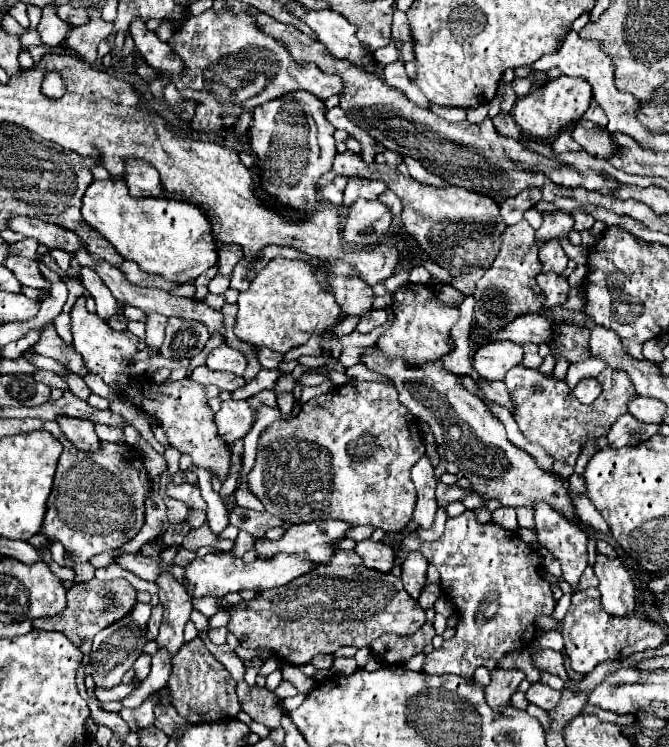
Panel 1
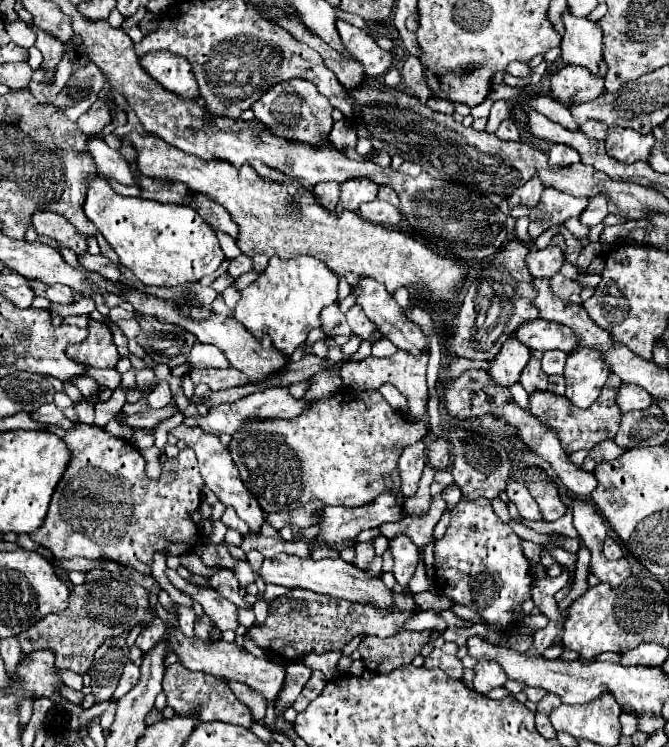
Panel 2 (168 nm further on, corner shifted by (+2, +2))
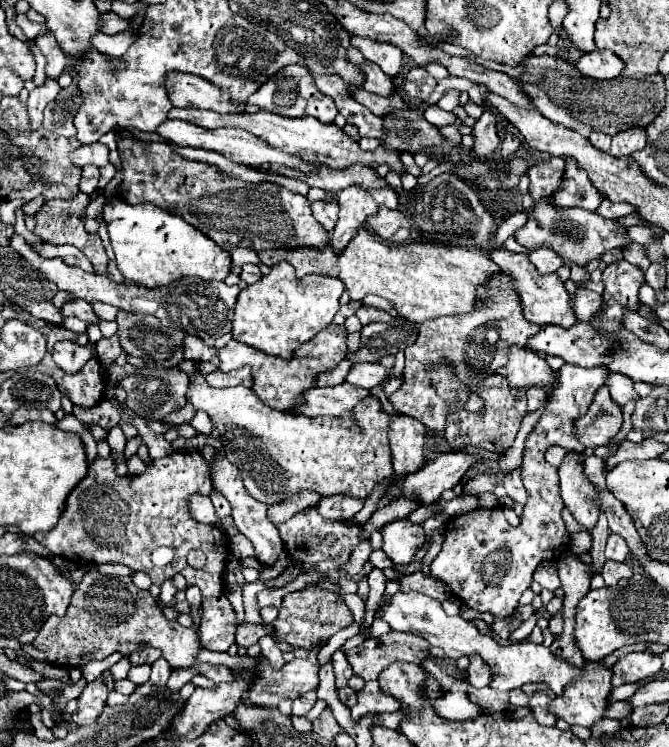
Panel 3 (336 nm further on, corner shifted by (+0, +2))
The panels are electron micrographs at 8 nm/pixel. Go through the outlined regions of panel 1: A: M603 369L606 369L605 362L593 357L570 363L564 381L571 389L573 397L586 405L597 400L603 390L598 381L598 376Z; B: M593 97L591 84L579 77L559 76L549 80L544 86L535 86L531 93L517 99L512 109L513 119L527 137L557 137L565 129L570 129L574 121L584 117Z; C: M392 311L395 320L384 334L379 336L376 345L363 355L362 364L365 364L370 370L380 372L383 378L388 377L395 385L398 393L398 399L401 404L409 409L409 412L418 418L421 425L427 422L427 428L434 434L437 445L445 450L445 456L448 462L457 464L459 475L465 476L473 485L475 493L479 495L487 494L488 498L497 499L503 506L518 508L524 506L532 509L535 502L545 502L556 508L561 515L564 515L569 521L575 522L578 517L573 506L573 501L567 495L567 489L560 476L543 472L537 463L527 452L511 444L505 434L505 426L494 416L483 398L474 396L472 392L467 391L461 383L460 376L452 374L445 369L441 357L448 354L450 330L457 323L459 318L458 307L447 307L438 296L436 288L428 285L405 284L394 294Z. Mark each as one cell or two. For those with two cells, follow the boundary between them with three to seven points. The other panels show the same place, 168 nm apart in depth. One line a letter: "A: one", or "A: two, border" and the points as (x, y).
A: two, border (597, 377), (583, 377), (573, 387), (572, 391)
B: one
C: two, border (376, 344), (384, 358), (401, 358), (410, 366), (422, 366), (427, 362), (439, 361)

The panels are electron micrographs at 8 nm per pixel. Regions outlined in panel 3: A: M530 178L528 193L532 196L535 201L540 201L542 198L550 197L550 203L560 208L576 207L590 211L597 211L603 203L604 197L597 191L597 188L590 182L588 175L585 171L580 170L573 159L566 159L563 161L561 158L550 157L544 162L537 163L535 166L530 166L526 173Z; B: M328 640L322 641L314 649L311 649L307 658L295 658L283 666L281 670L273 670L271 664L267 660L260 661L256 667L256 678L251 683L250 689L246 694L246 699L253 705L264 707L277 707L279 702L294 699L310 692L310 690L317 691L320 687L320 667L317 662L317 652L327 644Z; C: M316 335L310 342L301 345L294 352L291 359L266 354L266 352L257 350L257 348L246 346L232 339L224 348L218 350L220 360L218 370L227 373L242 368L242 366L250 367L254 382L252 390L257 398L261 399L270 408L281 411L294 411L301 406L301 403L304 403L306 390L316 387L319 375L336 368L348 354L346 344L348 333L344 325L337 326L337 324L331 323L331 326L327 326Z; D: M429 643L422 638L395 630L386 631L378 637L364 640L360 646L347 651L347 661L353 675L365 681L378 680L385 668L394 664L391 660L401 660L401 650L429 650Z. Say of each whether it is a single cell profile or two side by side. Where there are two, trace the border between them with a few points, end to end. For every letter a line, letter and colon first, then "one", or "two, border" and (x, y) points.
A: two, border (565, 161), (565, 171), (561, 187), (549, 196)
B: one
C: one
D: one

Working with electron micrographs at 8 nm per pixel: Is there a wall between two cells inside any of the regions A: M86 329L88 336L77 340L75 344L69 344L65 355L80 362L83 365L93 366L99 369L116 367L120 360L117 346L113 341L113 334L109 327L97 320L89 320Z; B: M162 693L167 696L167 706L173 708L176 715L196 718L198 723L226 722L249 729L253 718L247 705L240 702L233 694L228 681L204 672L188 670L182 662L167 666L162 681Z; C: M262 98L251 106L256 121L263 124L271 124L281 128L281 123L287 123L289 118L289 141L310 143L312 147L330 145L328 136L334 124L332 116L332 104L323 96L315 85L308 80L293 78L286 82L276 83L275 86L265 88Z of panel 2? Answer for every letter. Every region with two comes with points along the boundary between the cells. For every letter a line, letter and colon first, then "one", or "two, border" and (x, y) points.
A: one
B: one
C: one

